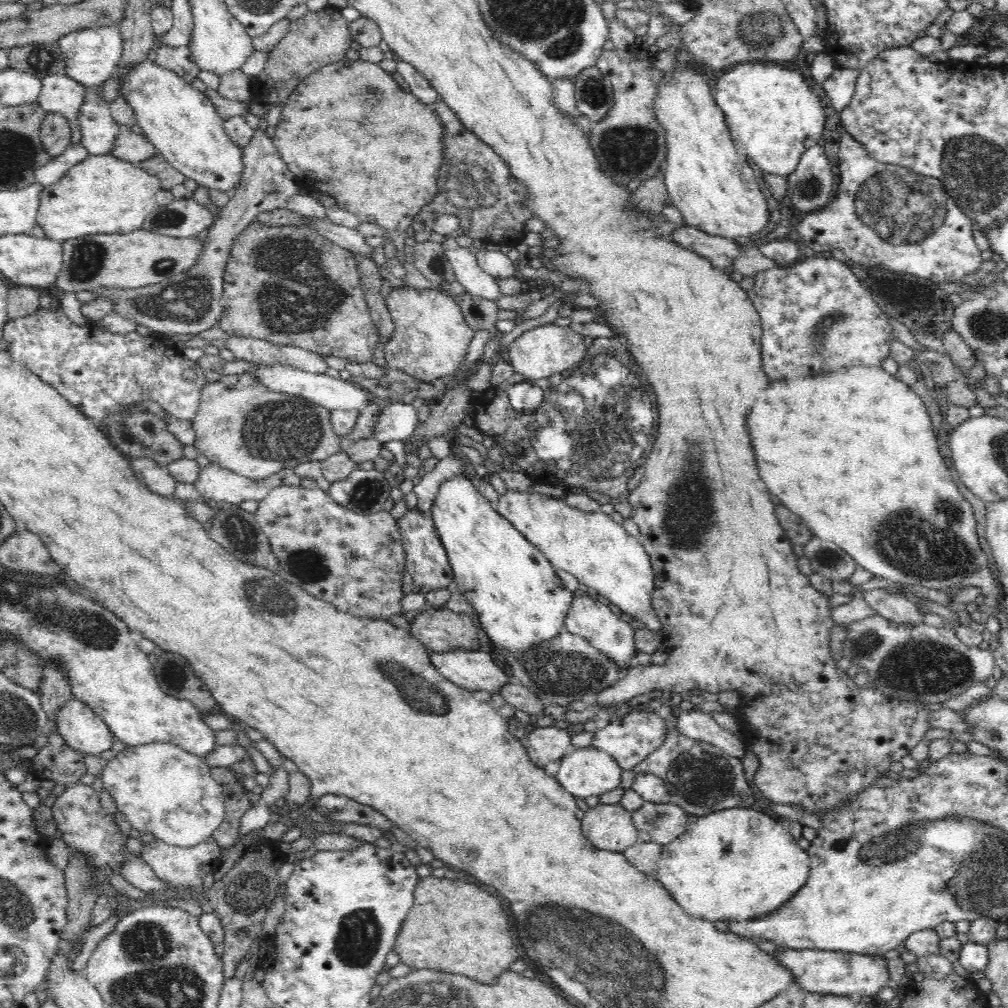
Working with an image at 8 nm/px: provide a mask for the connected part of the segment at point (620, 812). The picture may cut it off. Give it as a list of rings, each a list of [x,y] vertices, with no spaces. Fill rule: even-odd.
[[[619,803],[589,807],[582,820],[582,830],[599,850],[624,853],[638,842],[632,812]]]

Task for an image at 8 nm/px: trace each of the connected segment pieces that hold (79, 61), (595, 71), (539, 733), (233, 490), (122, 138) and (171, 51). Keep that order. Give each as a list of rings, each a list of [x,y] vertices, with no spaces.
[[[118,24],[69,32],[58,40],[58,45],[66,63],[66,74],[86,87],[101,86],[106,82],[118,66],[123,52],[122,33]]]
[[[597,65],[585,68],[573,80],[578,111],[593,124],[602,120],[614,105],[613,84]]]
[[[554,724],[548,727],[530,726],[524,745],[530,760],[542,768],[548,762],[556,762],[571,749],[570,734]]]
[[[210,463],[200,468],[195,487],[204,500],[239,505],[246,500],[260,502],[273,488],[282,484],[301,486],[300,481],[301,478],[292,468],[284,468],[283,471],[258,481]]]
[[[122,127],[116,136],[111,154],[116,158],[137,164],[152,158],[158,154],[158,151],[144,133],[137,134],[130,131],[130,128]]]
[[[160,45],[157,49],[155,63],[162,68],[175,72],[188,83],[191,83],[201,71],[187,46],[173,47]]]

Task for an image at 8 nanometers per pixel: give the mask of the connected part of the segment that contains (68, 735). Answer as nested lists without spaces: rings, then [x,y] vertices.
[[[73,696],[57,712],[57,731],[76,752],[100,756],[112,748],[113,732],[86,703]]]

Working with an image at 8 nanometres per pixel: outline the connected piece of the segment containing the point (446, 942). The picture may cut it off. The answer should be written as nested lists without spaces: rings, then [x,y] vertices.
[[[430,874],[420,878],[415,888],[414,898],[414,904],[405,917],[400,934],[393,944],[393,950],[399,954],[400,960],[412,969],[432,968],[440,972],[456,972],[472,980],[476,978],[484,984],[494,984],[498,974],[508,970],[508,966],[516,958],[520,958],[518,948],[512,942],[508,930],[506,910],[502,908],[502,902],[496,896],[490,896],[488,892],[464,880],[446,880]]]

